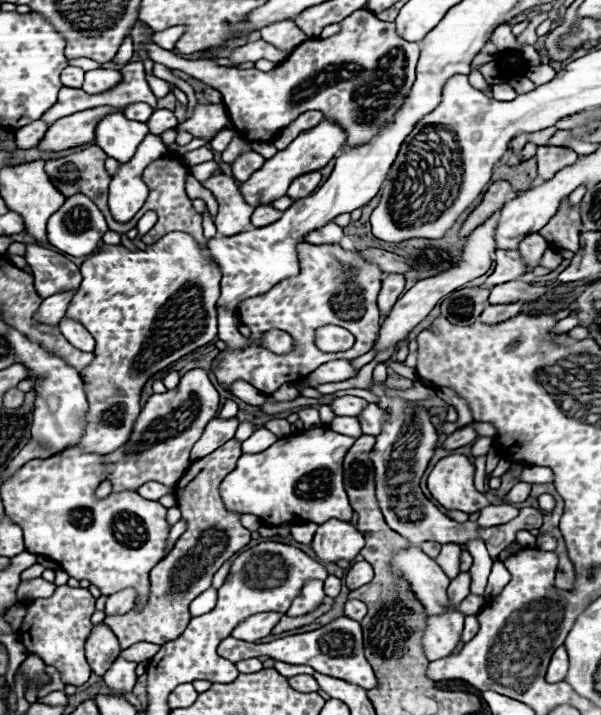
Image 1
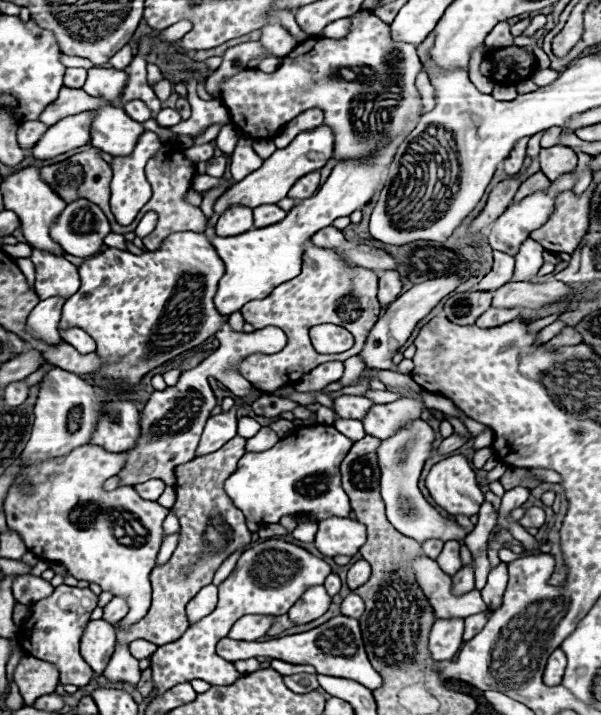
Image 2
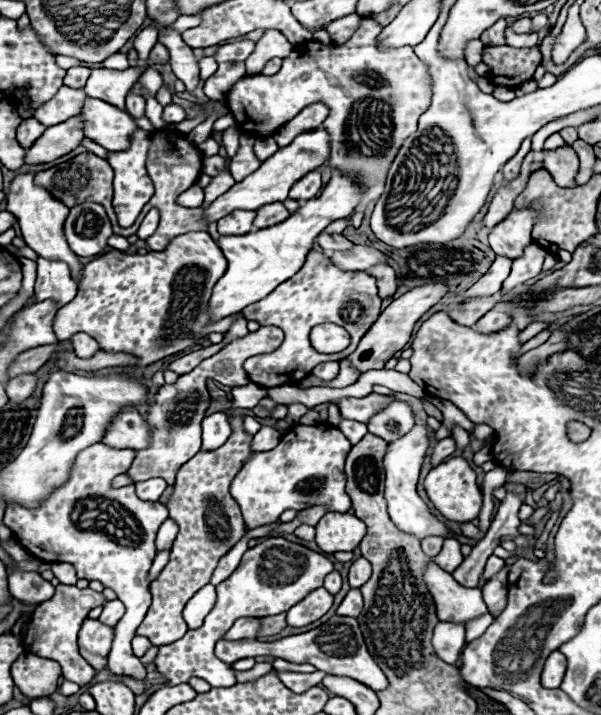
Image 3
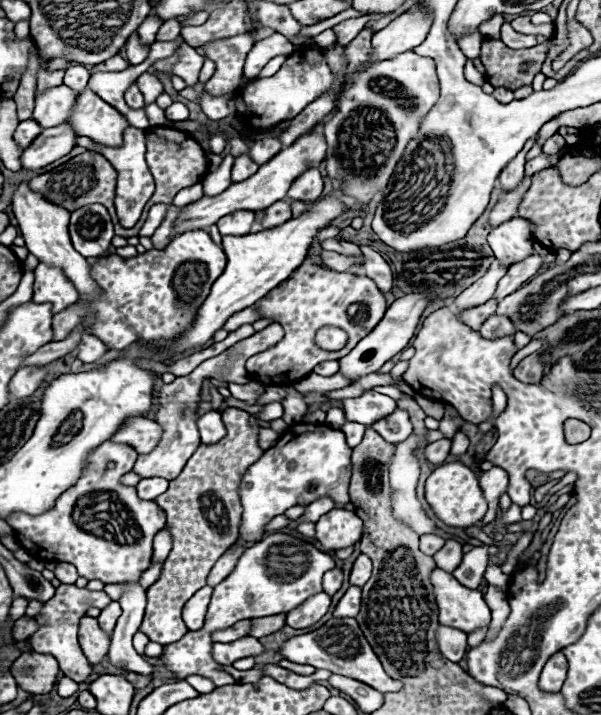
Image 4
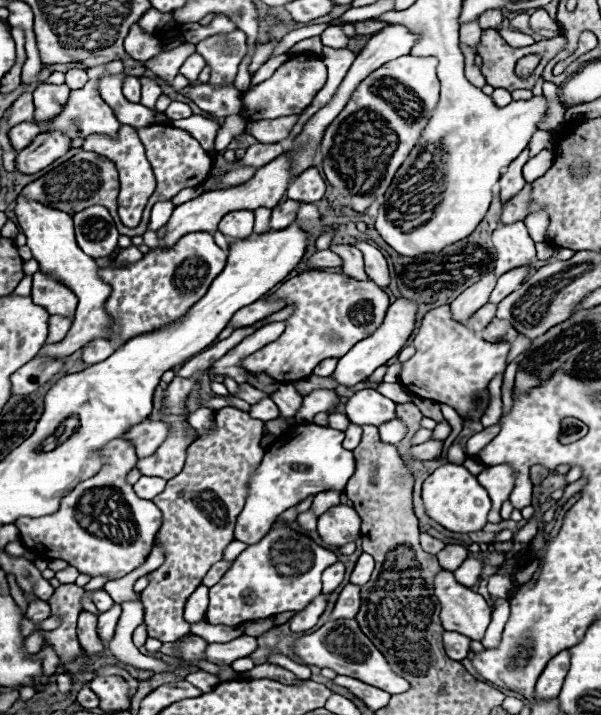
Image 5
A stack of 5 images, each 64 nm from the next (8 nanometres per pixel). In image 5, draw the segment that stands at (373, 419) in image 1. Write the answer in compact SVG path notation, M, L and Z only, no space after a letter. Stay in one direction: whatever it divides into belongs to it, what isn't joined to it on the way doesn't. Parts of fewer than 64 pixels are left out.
M394 418L394 420L390 420L390 422L380 424L378 430L380 430L380 440L382 440L382 442L388 442L388 444L398 444L398 442L402 442L402 440L406 438L406 432L408 432L406 424L404 424L400 418Z

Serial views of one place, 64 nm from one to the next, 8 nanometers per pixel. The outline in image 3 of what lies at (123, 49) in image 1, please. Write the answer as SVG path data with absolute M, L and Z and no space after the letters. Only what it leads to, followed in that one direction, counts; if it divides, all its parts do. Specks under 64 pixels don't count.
M118 52L118 54L110 56L108 60L104 60L102 66L104 66L104 68L112 68L112 70L126 70L126 68L130 68L130 64L128 64L128 54L126 54L126 52Z

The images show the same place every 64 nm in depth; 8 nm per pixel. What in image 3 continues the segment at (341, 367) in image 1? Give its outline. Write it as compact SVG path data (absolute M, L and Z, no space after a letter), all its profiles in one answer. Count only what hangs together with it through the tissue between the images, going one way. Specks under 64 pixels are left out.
M324 362L322 366L316 366L316 368L312 370L312 374L314 374L316 378L324 380L324 382L334 380L334 378L338 376L338 372L340 372L340 364L338 364L338 362Z

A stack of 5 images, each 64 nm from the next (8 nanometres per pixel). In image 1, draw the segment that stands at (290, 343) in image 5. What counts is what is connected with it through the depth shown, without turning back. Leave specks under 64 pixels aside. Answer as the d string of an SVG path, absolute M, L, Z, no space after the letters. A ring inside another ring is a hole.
M298 242L298 262L300 262L300 274L294 278L286 278L284 282L280 282L278 286L270 288L266 294L260 294L258 298L246 298L246 302L242 302L238 306L238 316L242 320L244 326L250 328L252 336L250 336L250 346L242 348L242 350L234 350L228 354L222 354L214 374L216 380L230 392L230 384L234 384L236 380L246 380L250 382L256 390L264 392L264 394L272 394L274 390L278 390L282 384L290 384L296 382L300 378L304 378L306 374L314 372L318 366L330 362L330 360L338 360L338 358L358 358L362 354L366 354L378 336L380 330L380 314L378 314L378 306L376 306L376 298L380 294L380 284L382 284L382 276L384 272L372 264L366 262L356 250L344 250L340 244L308 244L308 242ZM326 324L336 324L336 326L344 326L346 330L350 330L356 336L356 344L346 350L346 352L318 352L318 346L314 344L316 340L316 330L320 326ZM272 330L284 330L288 334L292 334L292 338L296 340L296 348L290 354L284 354L282 360L280 356L274 356L272 352L268 352L266 348L260 348L260 354L264 356L256 356L256 340Z

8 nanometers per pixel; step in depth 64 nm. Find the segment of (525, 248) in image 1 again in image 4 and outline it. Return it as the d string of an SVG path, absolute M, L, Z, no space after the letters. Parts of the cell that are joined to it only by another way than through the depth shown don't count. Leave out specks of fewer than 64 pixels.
M532 252L530 258L526 258L522 262L514 262L514 266L508 268L508 274L498 282L498 290L496 290L494 298L502 300L508 294L512 294L514 290L518 290L526 280L530 280L534 274L538 274L540 266L542 266L542 256L538 252Z

